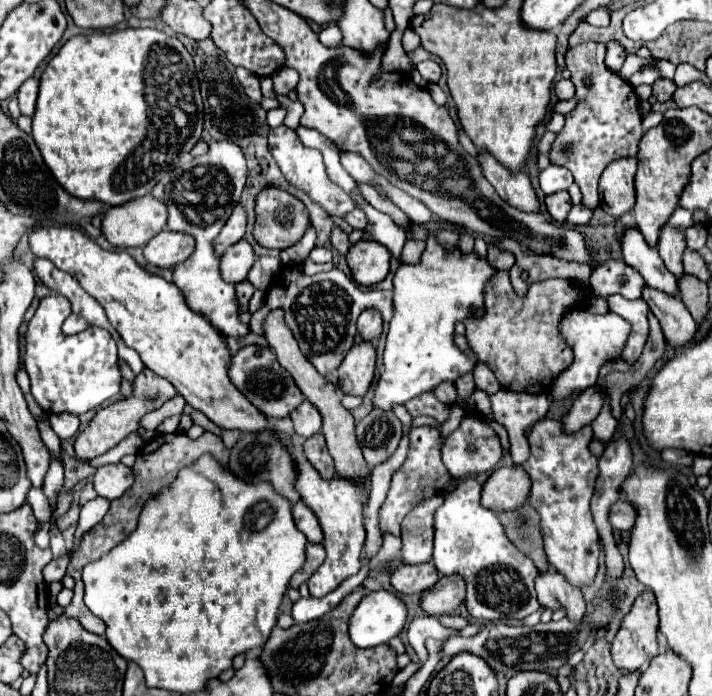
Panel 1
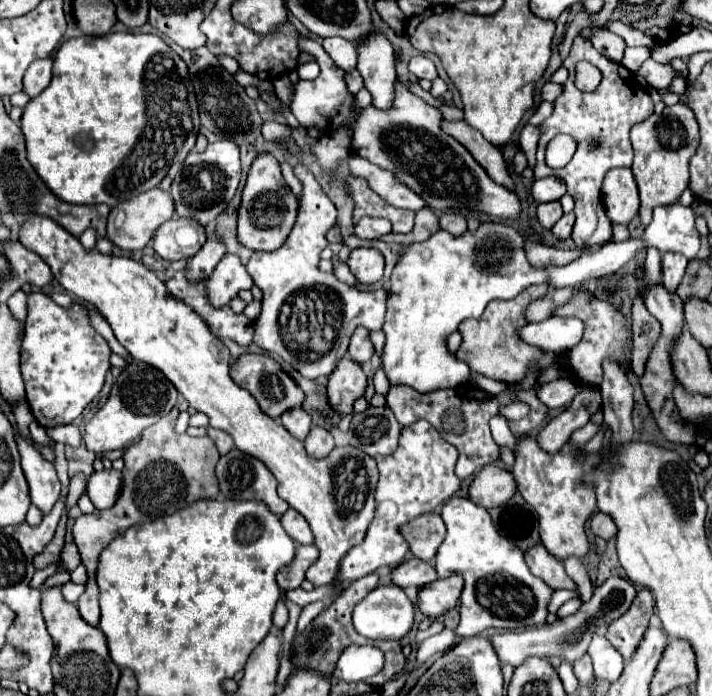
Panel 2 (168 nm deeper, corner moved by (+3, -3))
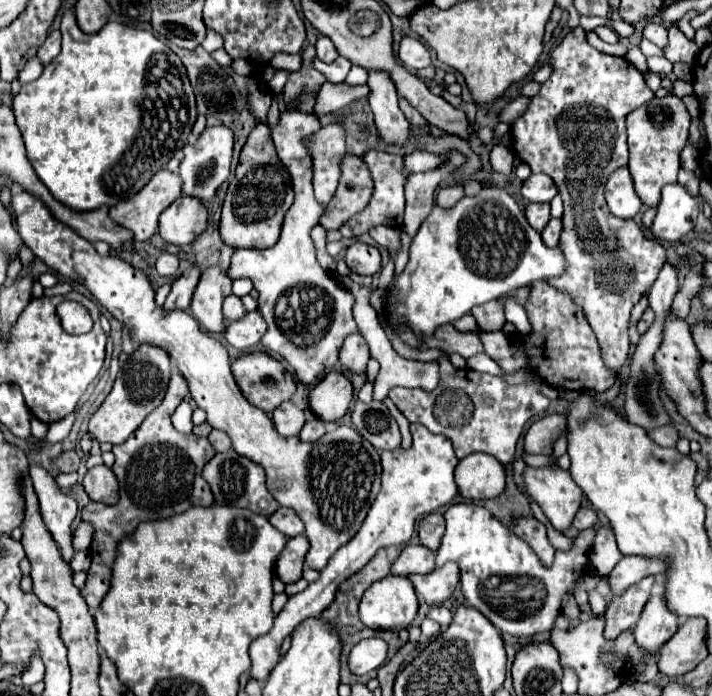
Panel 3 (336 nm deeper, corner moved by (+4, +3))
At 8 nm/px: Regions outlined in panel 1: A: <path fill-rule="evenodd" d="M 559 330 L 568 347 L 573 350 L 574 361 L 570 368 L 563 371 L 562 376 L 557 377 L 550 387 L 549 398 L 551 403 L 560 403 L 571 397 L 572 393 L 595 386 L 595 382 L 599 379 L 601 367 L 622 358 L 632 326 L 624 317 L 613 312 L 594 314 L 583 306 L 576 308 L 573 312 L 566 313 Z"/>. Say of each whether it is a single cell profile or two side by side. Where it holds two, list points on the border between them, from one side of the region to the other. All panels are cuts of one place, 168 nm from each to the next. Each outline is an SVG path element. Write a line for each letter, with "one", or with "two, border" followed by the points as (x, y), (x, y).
A: one

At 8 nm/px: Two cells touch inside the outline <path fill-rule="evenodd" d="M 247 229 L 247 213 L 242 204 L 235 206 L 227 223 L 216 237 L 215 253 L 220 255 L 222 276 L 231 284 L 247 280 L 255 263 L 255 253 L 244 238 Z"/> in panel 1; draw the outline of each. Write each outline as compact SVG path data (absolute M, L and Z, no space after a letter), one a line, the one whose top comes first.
M238 204L215 239L215 253L223 256L228 247L244 239L245 229L247 229L247 213L243 205Z
M244 239L226 249L223 256L220 256L222 276L225 281L231 284L239 284L247 280L247 275L255 263L255 253L251 244Z

